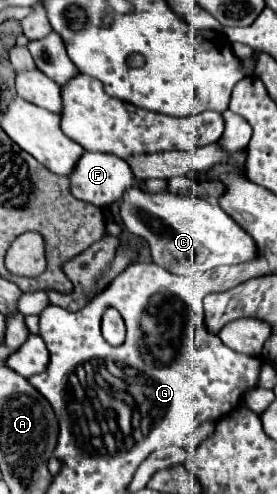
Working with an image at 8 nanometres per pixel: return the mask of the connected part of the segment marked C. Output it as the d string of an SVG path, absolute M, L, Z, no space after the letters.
M135 185L121 199L121 217L125 227L131 233L143 237L149 243L153 261L175 275L193 275L197 269L197 261L199 261L199 271L209 271L219 265L247 263L257 257L257 245L253 243L253 237L241 225L237 225L219 205L215 207L209 201L195 195L173 195L169 191L151 195L151 193L139 191L139 187Z

